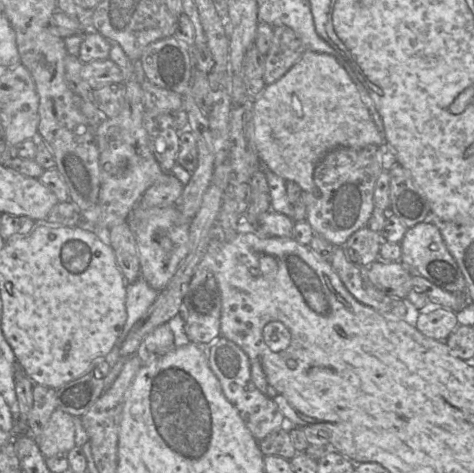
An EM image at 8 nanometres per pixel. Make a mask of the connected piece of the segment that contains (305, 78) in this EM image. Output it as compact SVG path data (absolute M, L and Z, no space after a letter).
M305 50L282 78L266 85L262 93L250 103L253 146L259 159L279 177L295 182L303 192L313 189L315 167L330 150L337 147L361 149L367 145L379 147L385 141L339 57Z

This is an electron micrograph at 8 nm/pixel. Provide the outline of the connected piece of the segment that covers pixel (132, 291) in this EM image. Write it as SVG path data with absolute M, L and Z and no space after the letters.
M140 275L138 279L126 285L126 313L127 319L114 347L105 357L106 361L113 366L119 359L119 350L134 324L146 313L156 300L159 292L152 289Z

